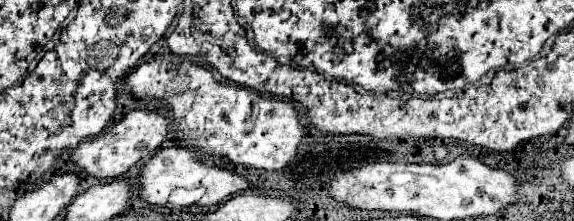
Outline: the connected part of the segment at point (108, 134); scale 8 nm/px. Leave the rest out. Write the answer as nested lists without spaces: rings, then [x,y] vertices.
[[[138,108],[138,110],[128,112],[120,122],[116,122],[110,130],[102,132],[94,140],[80,144],[72,152],[70,160],[82,166],[90,176],[118,178],[126,174],[138,160],[144,160],[156,154],[166,142],[168,130],[170,130],[170,120],[158,108]]]

